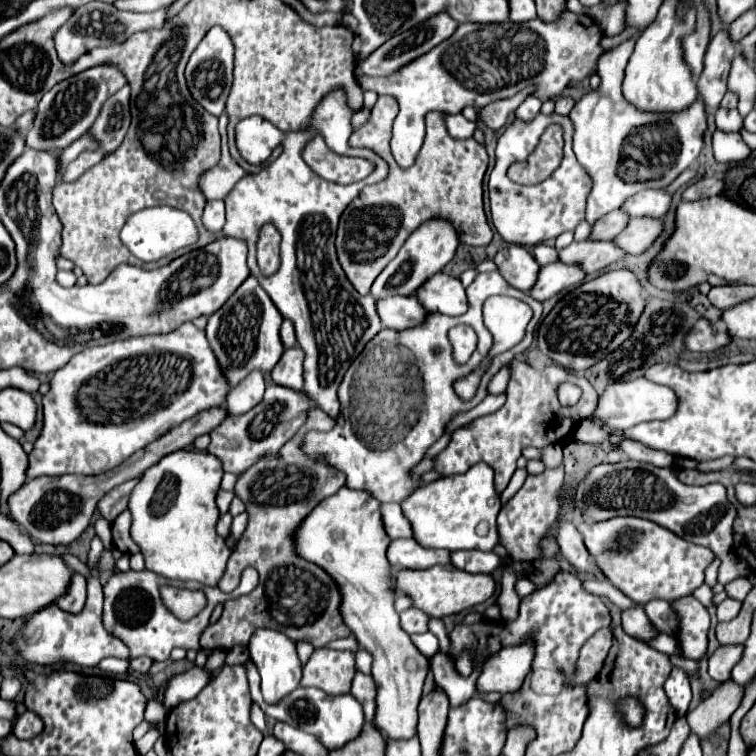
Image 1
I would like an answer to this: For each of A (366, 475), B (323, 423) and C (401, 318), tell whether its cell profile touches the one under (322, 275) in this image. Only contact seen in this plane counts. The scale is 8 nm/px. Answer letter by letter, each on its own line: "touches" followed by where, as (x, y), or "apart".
A: touches (347, 370)
B: touches (324, 411)
C: touches (378, 314)

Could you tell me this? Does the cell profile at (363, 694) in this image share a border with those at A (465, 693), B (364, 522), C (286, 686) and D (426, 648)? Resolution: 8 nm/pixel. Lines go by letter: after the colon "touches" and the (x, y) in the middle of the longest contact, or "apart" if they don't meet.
A: apart
B: touches (375, 696)
C: apart
D: apart

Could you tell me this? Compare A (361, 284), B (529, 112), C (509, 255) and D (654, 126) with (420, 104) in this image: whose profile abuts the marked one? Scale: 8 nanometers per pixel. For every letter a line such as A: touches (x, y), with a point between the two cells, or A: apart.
A: touches (393, 127)
B: touches (537, 98)
C: apart
D: touches (598, 61)

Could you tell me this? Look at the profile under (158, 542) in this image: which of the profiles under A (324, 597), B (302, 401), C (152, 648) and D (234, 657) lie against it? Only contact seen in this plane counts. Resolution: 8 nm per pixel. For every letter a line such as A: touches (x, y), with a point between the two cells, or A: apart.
A: touches (225, 567)
B: touches (218, 458)
C: touches (177, 580)
D: apart

